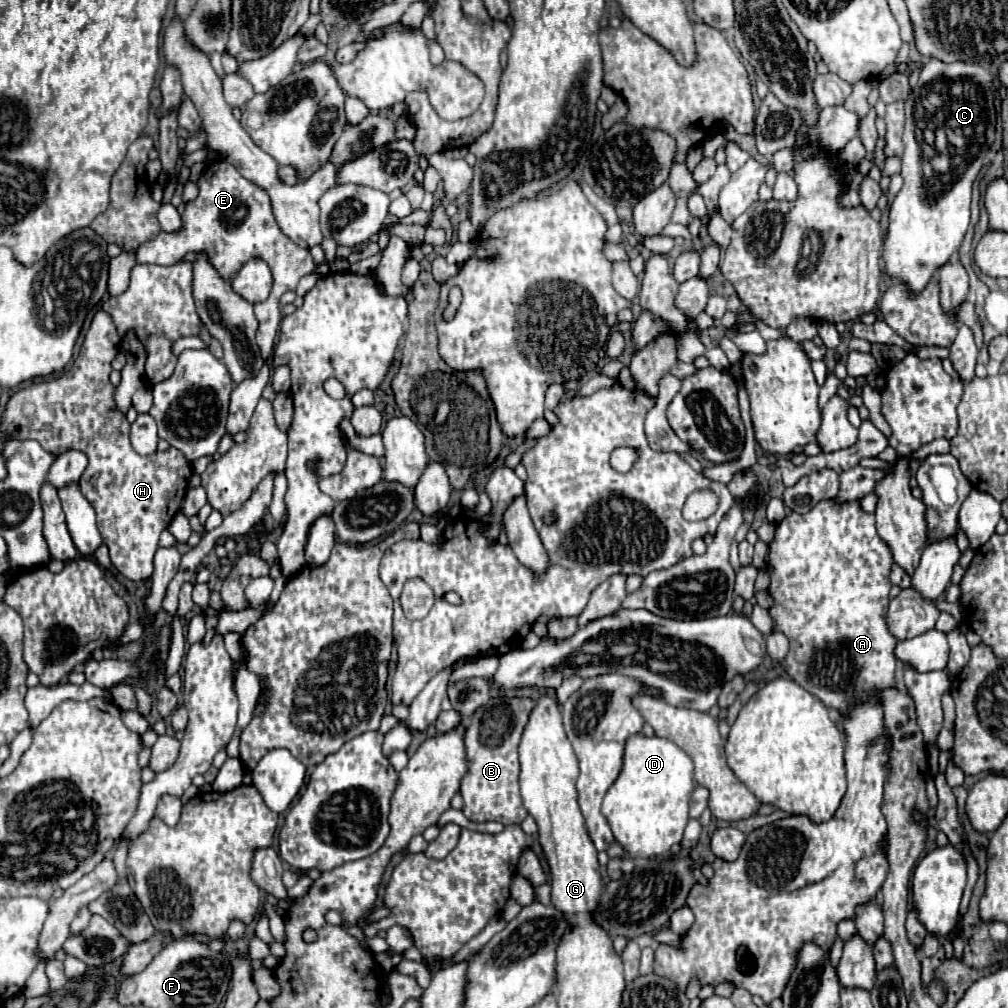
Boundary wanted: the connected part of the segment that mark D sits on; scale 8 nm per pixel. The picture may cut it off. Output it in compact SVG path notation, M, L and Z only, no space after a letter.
M639 733L627 739L623 769L609 787L601 813L607 817L615 841L631 859L665 855L671 845L683 839L693 787L693 763L689 755L669 739Z

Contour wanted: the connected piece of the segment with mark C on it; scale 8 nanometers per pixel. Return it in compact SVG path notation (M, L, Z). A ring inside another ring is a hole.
M931 59L923 65L919 75L919 83L913 89L913 95L905 101L905 153L901 177L905 181L903 189L897 193L893 203L889 205L889 229L887 239L883 243L883 265L885 271L911 285L913 293L925 289L931 277L937 275L937 269L957 255L957 249L965 237L969 227L969 207L971 207L971 191L973 183L983 167L983 161L995 139L995 87L989 69L981 63L943 63L939 59ZM929 161L933 165L933 179L923 177L923 163Z

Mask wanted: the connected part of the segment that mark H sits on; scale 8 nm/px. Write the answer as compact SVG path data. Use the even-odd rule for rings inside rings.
M103 309L97 311L91 321L91 327L85 335L79 357L75 357L73 365L65 373L61 373L49 381L31 383L29 387L17 391L9 399L7 409L3 413L1 431L9 433L9 437L13 437L13 439L35 439L43 445L43 449L47 449L55 455L59 455L67 449L79 449L87 455L89 465L79 479L81 491L89 499L89 503L93 505L93 509L97 513L97 527L99 527L99 533L101 533L105 545L109 547L113 567L123 577L139 583L139 581L151 579L153 555L159 547L159 535L169 525L169 521L175 517L175 513L179 511L181 501L187 493L189 477L191 477L193 469L191 469L191 463L187 461L187 457L179 449L169 447L167 451L157 451L153 455L141 457L131 447L129 423L123 413L115 411L115 405L113 405L113 389L115 387L109 381L111 361L115 359L115 355L119 351L119 343L121 343L121 337L119 337L117 327L113 325L113 319L109 317L109 313L105 313Z

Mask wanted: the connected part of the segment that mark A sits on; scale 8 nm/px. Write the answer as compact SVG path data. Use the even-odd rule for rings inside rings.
M825 499L825 501L819 501L809 513L805 515L799 515L799 513L789 513L777 527L775 527L775 537L769 545L769 565L767 565L767 571L771 575L771 585L769 585L769 595L773 599L773 605L769 607L769 615L773 619L773 631L781 631L787 639L789 639L789 653L787 657L781 661L781 667L787 671L787 675L797 681L803 689L807 689L811 695L819 697L829 709L841 713L839 721L841 721L841 727L843 727L843 733L845 733L845 767L847 767L847 793L841 801L841 807L835 811L835 815L829 819L829 821L823 821L823 823L815 823L811 821L807 815L789 815L785 819L779 819L779 821L773 821L765 827L759 827L755 829L745 845L743 845L743 851L739 855L737 861L733 863L727 863L727 861L721 861L721 859L715 859L713 863L713 869L715 869L715 875L709 879L709 885L695 885L689 899L687 899L687 905L691 907L693 915L695 915L695 923L691 925L691 929L687 931L687 935L681 939L681 945L677 949L669 947L669 945L659 945L659 949L655 951L655 973L661 975L661 977L667 977L671 981L677 983L679 989L685 989L689 979L697 977L701 981L701 985L717 985L717 983L733 983L737 987L743 987L747 989L751 995L759 995L767 1005L775 999L775 997L781 997L783 993L783 987L795 967L795 953L797 953L797 947L803 943L803 941L813 941L817 945L821 945L825 951L829 951L833 939L835 939L835 927L841 919L853 919L855 917L855 907L859 903L867 903L869 899L873 899L877 895L877 891L881 889L885 877L887 877L887 821L885 821L885 815L883 815L883 803L885 803L885 781L889 779L889 773L891 773L891 737L889 737L889 731L885 729L885 713L883 713L883 705L881 705L881 693L885 689L893 689L895 687L895 669L897 669L897 657L895 657L895 645L897 645L897 639L889 633L889 629L885 629L885 609L889 605L889 589L891 589L891 583L889 583L889 573L891 573L891 565L893 565L893 557L891 557L891 551L887 549L887 545L879 539L877 531L875 531L875 515L873 513L865 513L859 505L859 501L845 501L845 503L839 503L835 499ZM821 885L821 893L817 895L815 887Z

